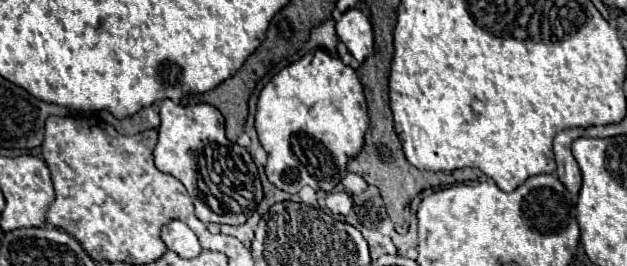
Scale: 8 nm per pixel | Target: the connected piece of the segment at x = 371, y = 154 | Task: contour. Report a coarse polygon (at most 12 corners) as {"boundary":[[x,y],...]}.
{"boundary":[[380,56],[356,72],[369,105],[364,149],[348,171],[376,185],[398,233],[410,201],[450,173],[422,173],[404,157]]}

